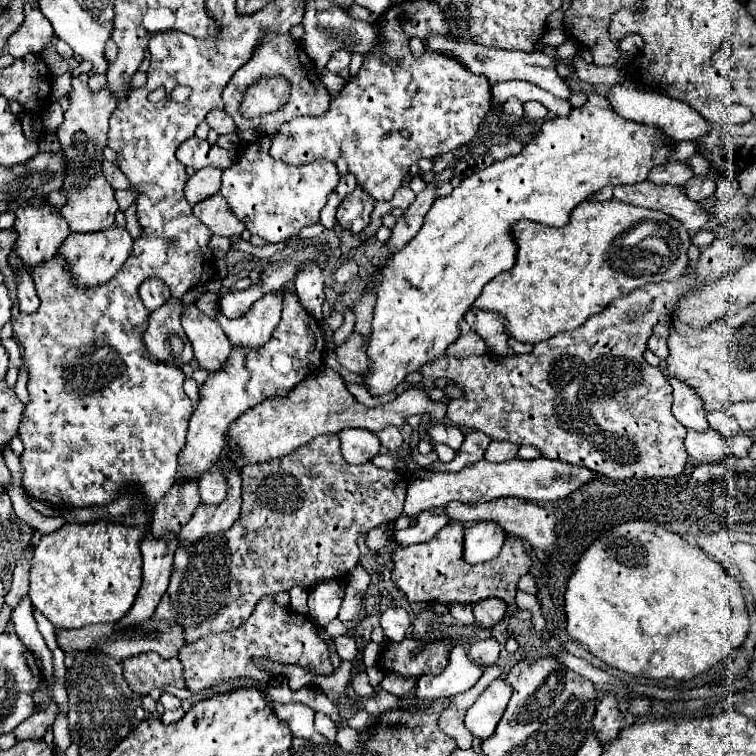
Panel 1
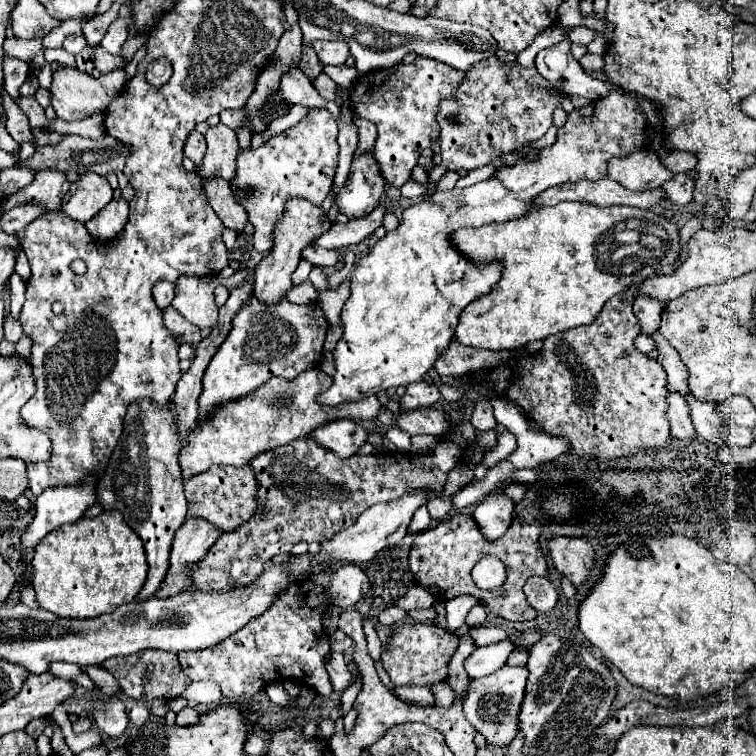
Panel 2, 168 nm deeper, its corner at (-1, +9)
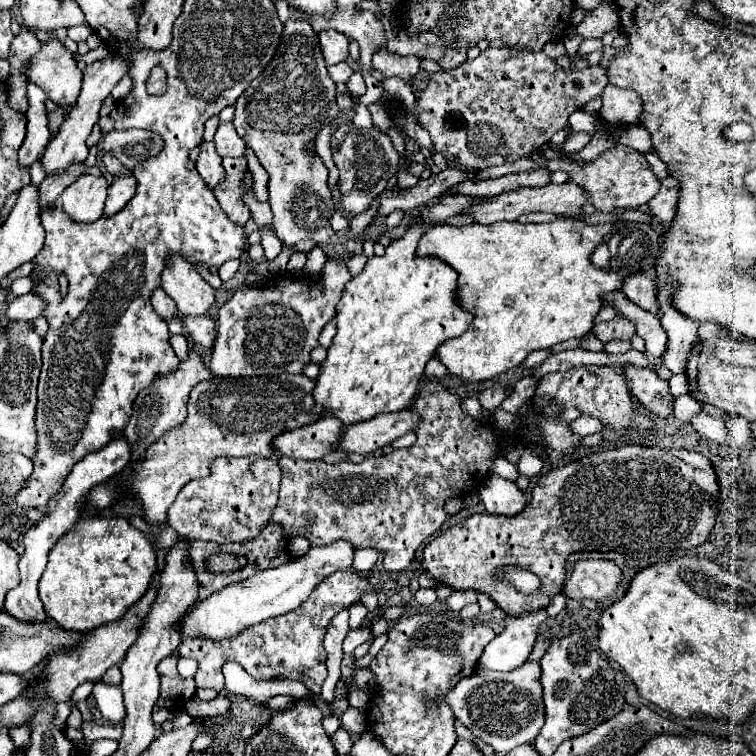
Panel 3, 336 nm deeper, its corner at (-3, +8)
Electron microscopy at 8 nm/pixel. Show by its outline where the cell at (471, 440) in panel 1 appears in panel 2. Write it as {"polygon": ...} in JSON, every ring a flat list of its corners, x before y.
{"polygon":[[486,400,478,402,478,404,474,406,474,412,472,412,472,416,470,416,470,422,472,422,472,426,476,428,478,434,492,430,492,428,496,426,496,420,494,420,494,412,492,412,490,402,486,402]]}

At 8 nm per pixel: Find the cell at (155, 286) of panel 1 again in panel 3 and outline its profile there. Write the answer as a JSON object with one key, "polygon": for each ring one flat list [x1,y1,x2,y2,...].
{"polygon":[[160,287,152,293,152,307,154,307,154,311,156,311,162,319,170,319,170,317,178,315,176,303,174,303,172,297,168,297,168,295,164,293,164,289,160,289]]}

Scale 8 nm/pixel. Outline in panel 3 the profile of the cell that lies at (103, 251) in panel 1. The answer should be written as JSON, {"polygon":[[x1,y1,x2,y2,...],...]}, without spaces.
{"polygon":[[120,175,120,177,112,177,110,187,108,187,108,199,106,199,106,207,104,213,106,215,114,215,120,209,124,209,124,205,136,195,136,179,132,175]]}

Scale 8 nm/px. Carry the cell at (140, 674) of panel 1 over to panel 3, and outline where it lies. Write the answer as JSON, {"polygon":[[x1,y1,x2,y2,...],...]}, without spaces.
{"polygon":[[170,655,170,657,162,659,158,665,158,673,160,673,160,681,162,681,158,705,180,711,184,707,184,703,194,697,196,685,194,685,194,679,180,677,176,663,178,663,178,657]]}

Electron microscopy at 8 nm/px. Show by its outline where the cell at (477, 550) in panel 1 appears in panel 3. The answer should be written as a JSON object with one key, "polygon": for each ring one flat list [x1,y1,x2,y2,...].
{"polygon":[[488,475,488,479,480,487,480,497,488,513,516,515,526,505,524,493,518,489,518,485,498,475]]}

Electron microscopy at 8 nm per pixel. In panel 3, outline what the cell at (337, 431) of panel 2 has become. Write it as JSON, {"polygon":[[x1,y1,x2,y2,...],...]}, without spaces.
{"polygon":[[326,415,308,427,292,429,286,431,284,435,278,435,272,447,276,453,292,459,304,459,304,461,322,459,326,453,332,451,332,443,340,439,340,425,342,423,338,419]]}

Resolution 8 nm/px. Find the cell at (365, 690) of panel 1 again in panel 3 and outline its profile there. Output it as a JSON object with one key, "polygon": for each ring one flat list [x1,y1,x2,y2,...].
{"polygon":[[348,707,346,713,340,717,342,721,342,727,348,731,348,733,356,733,356,735,362,735,366,731,366,715,358,709,352,709]]}

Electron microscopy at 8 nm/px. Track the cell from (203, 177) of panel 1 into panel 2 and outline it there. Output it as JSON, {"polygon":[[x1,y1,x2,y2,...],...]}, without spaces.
{"polygon":[[224,124,212,126,206,132,208,152,198,166,200,178,224,178,230,182,236,170,236,156,238,156,238,138,236,132]]}

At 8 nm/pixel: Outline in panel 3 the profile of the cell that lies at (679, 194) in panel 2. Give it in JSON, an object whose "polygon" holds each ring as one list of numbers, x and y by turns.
{"polygon":[[660,179,660,191,656,197,650,199,650,215,662,223,670,223,674,219,674,209,676,209,676,199,678,199,678,189,680,183,676,179]]}

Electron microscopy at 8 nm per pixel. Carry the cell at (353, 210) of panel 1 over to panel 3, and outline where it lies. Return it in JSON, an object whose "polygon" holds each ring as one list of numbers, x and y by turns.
{"polygon":[[378,127,370,129,352,129,346,139,338,145,338,149,332,153,334,165,340,171,338,185,342,191,340,207,344,213,362,213,370,207,370,203,384,191,388,179,396,175,400,165,400,155,396,153,392,141,388,135,384,135]]}

